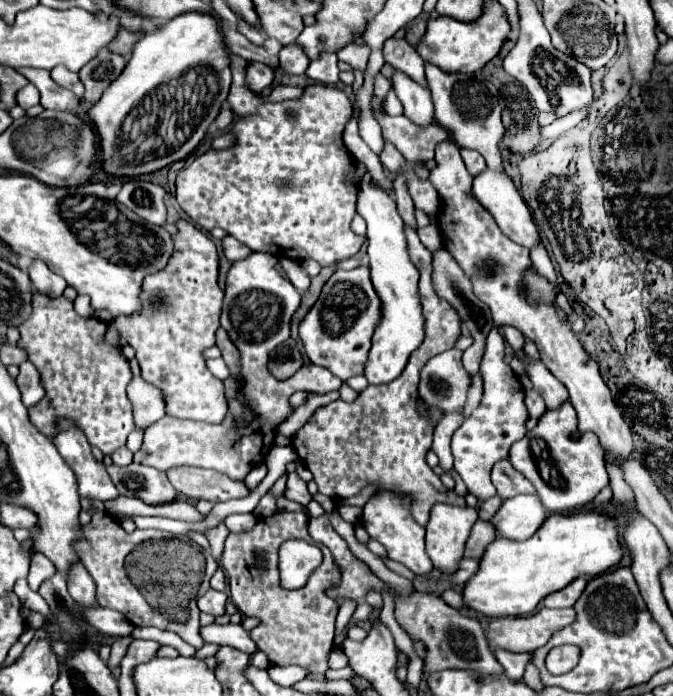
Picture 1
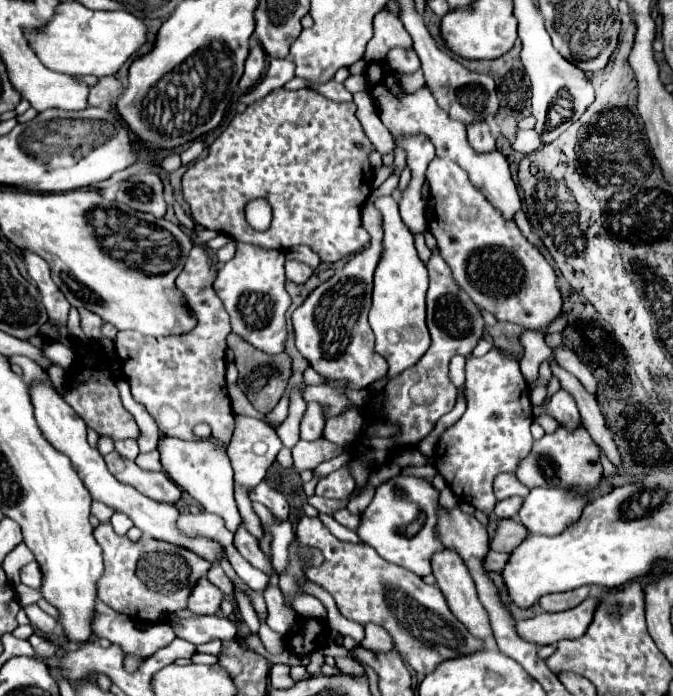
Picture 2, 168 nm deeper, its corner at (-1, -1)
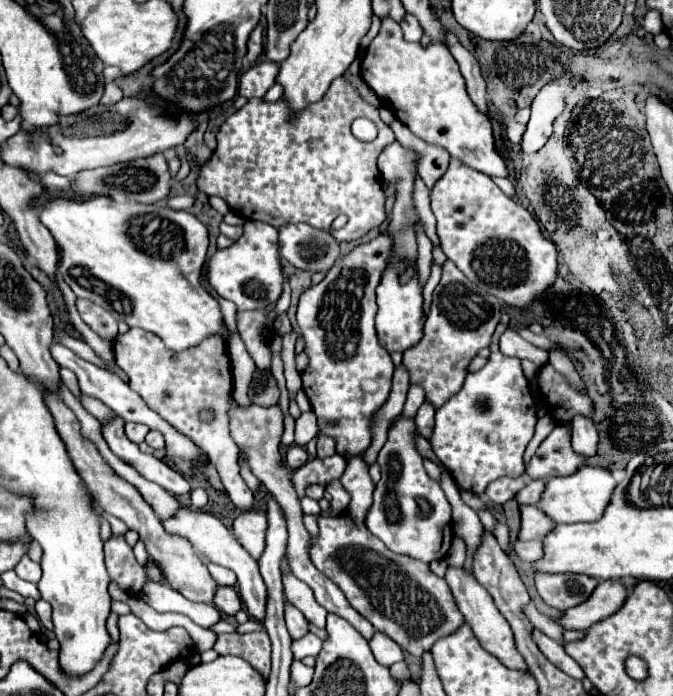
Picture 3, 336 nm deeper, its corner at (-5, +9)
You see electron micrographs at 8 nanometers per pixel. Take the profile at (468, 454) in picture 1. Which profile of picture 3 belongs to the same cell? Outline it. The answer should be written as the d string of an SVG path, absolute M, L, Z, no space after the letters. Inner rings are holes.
M496 352L496 354L490 354L490 360L484 368L480 368L478 372L470 372L466 376L458 394L454 394L446 404L442 404L436 410L436 424L430 434L430 446L434 454L440 458L440 462L448 468L448 472L452 474L460 490L484 494L486 486L492 480L502 476L518 478L524 474L526 468L524 468L522 456L528 442L534 436L536 420L538 418L536 418L534 400L528 390L528 382L522 374L520 360L504 356L502 352Z

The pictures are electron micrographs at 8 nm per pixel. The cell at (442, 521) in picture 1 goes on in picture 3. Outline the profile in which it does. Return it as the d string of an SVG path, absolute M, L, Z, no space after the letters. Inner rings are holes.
M450 566L450 568L446 570L446 582L448 582L448 586L450 586L450 590L452 590L454 598L456 598L456 604L458 604L458 608L460 608L460 612L462 612L466 624L472 628L472 632L474 632L474 636L478 638L480 646L482 646L486 652L490 652L492 656L496 656L504 666L514 668L514 670L518 670L518 672L532 674L530 668L526 666L526 660L524 660L522 654L516 650L512 628L510 628L510 624L506 622L506 618L500 614L500 610L496 608L492 596L490 596L470 574L466 574L462 568L452 568L452 566Z

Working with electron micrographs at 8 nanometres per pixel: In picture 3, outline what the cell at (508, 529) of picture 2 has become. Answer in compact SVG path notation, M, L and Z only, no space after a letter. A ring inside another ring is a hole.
M520 506L520 512L522 512L522 528L518 538L522 540L542 540L548 534L548 530L556 526L552 518L542 514L542 510L538 510L536 506Z

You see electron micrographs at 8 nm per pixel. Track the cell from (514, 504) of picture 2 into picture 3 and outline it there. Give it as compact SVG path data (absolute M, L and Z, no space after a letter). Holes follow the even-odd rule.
M530 480L516 496L518 504L536 504L542 498L542 490L546 488L548 480Z

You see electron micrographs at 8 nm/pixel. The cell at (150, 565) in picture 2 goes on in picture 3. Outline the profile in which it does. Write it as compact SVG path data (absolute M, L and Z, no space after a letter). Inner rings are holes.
M112 536L106 544L104 544L104 552L106 552L106 568L108 574L114 582L120 584L122 590L138 594L146 582L146 578L158 580L162 582L162 572L156 568L154 562L148 562L148 566L140 566L134 560L132 548L126 544L124 538L116 538Z

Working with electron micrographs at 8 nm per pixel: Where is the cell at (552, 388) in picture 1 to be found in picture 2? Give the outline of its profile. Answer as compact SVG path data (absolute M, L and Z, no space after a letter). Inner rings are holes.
M564 388L558 390L550 398L550 404L548 404L546 412L552 414L558 422L562 422L562 426L566 426L568 430L570 428L576 428L580 424L580 416L578 416L578 408L574 404L574 398Z

